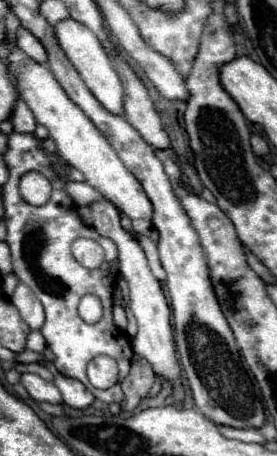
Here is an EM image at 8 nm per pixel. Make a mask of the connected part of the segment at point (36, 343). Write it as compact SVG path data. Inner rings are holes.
M32 330L32 332L28 334L26 348L28 348L28 350L34 350L34 352L44 352L44 348L46 348L44 336L42 336L38 330Z

